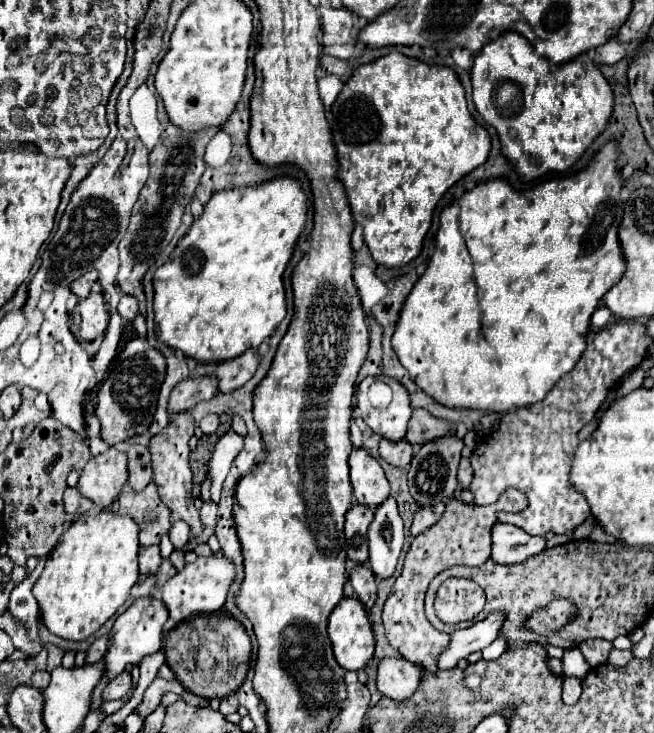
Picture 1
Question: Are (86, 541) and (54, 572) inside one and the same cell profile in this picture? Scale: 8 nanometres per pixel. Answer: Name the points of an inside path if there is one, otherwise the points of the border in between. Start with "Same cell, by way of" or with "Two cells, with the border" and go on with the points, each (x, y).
Same cell, by way of (69, 574)

